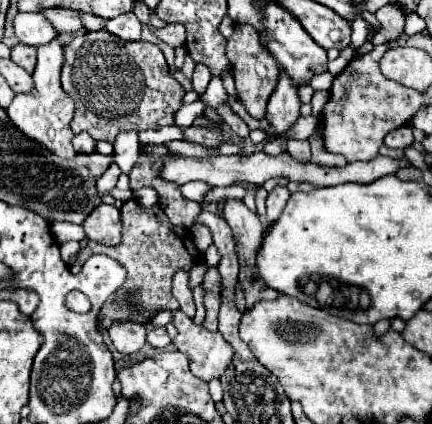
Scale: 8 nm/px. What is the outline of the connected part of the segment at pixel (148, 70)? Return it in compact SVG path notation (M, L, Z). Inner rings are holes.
M104 29L96 31L96 33L86 31L84 35L74 37L72 43L68 43L64 47L64 67L60 73L60 81L62 81L62 89L76 103L72 131L90 133L90 127L94 127L96 133L90 133L90 135L96 141L110 141L110 143L114 143L118 129L142 131L142 129L158 129L164 125L174 125L174 113L182 105L182 95L184 95L184 89L180 87L180 83L168 73L168 65L166 65L164 55L158 45L144 43L144 41L126 43ZM118 115L130 115L130 119L138 119L138 123L134 123L134 125L130 125L128 121L122 123L122 121L118 121Z

